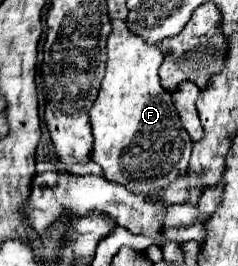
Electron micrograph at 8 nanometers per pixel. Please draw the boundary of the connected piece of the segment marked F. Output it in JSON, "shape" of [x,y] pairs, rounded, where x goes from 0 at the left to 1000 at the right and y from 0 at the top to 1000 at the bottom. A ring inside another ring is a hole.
{"shape":[[[471,75],[471,120],[454,135],[445,188],[445,278],[412,368],[370,421],[395,504],[387,602],[437,632],[454,677],[529,699],[555,729],[639,729],[639,714],[664,714],[672,699],[689,707],[765,632],[790,624],[807,534],[790,519],[790,496],[765,481],[765,459],[748,451],[748,421],[723,391],[723,353],[672,316],[672,180],[655,165],[613,165],[588,135],[563,135],[563,120],[546,120],[529,98],[529,75]]]}

